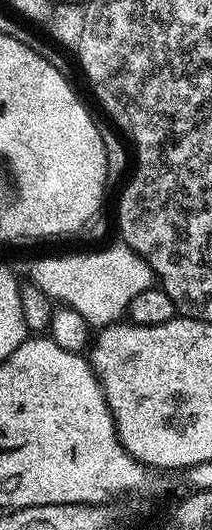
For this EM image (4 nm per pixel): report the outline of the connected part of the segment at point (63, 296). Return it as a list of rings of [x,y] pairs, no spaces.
[[[117,244],[106,246],[103,250],[94,250],[91,254],[54,254],[51,258],[38,258],[30,266],[29,281],[36,284],[55,303],[80,312],[86,325],[91,328],[112,326],[129,311],[130,304],[140,292],[155,289],[154,270],[130,246]]]

